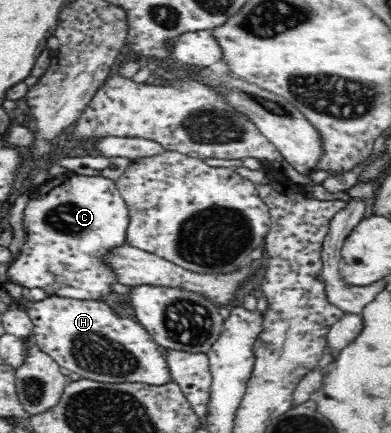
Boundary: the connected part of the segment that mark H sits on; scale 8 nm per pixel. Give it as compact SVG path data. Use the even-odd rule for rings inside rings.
M48 296L41 301L30 301L27 314L33 323L31 338L37 346L54 361L81 378L102 383L147 383L148 385L166 385L170 382L170 368L161 346L152 338L148 330L136 319L126 319L118 315L103 300L72 299L70 297Z

